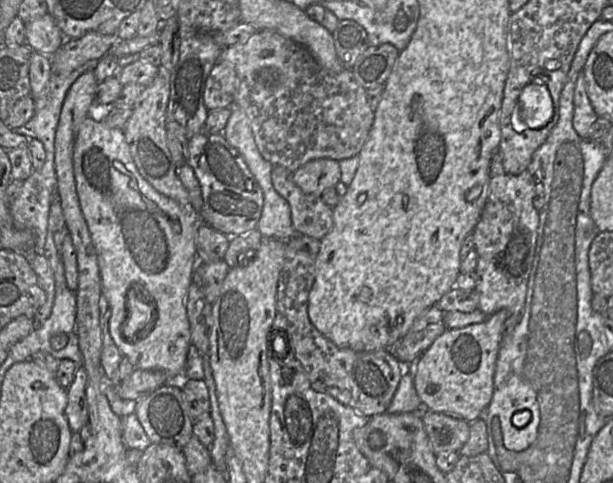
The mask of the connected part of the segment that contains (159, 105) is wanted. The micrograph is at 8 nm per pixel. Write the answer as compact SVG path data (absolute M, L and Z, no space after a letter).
M160 68L154 81L144 87L132 105L132 114L123 132L140 175L159 193L181 205L189 205L188 193L176 174L176 166L167 146L166 111L170 96L169 73L170 71Z

